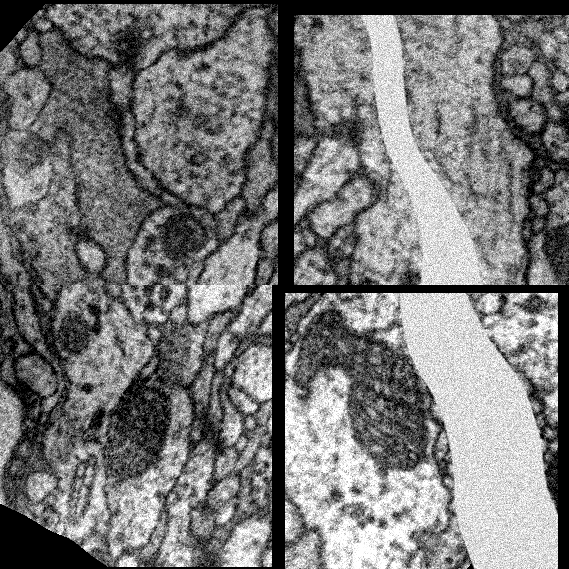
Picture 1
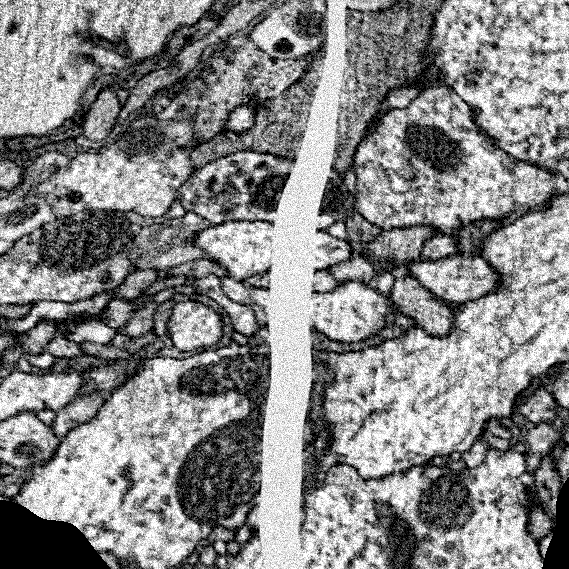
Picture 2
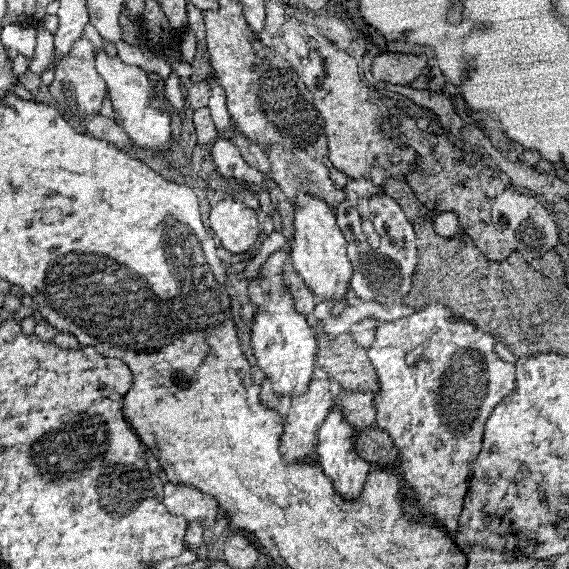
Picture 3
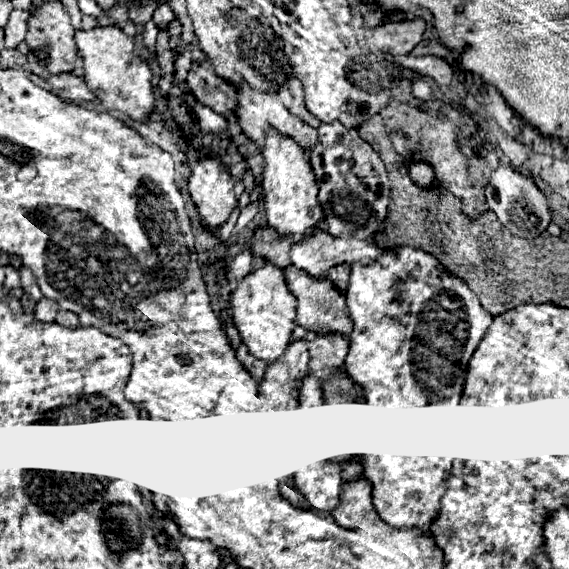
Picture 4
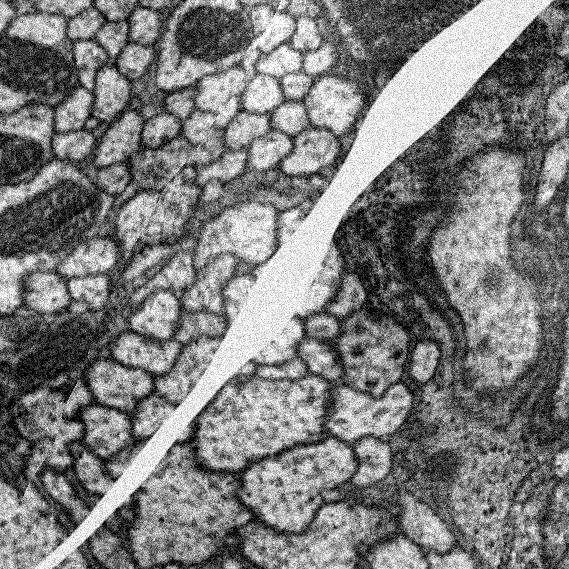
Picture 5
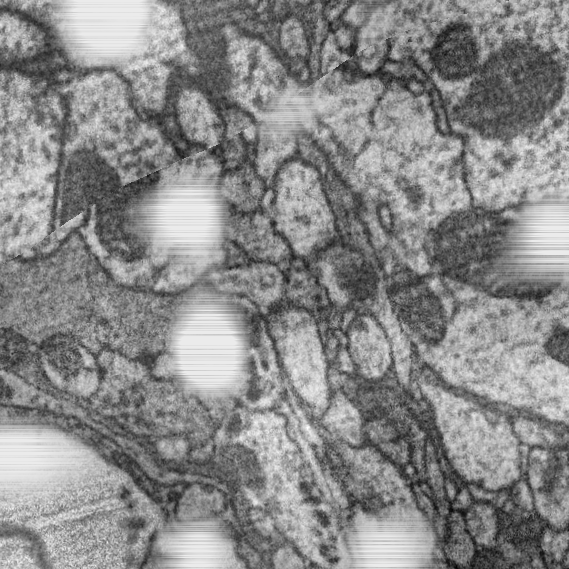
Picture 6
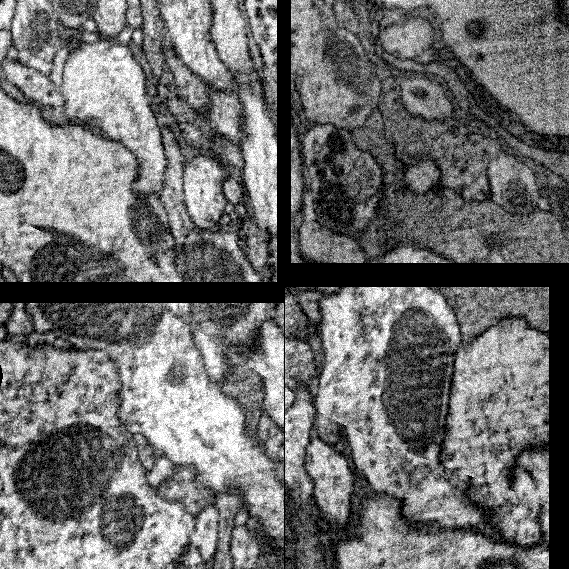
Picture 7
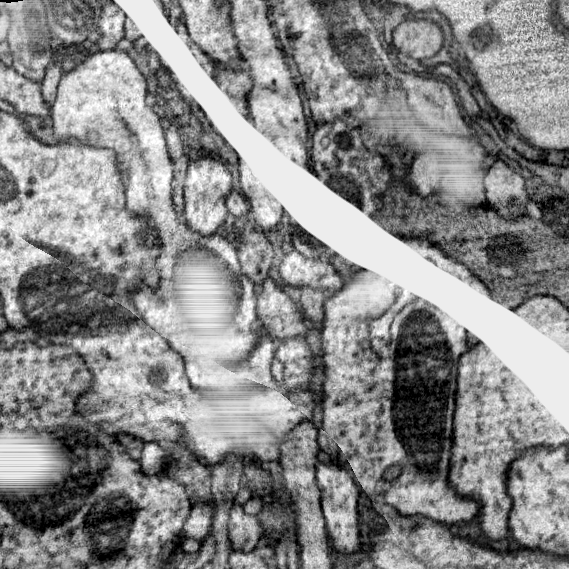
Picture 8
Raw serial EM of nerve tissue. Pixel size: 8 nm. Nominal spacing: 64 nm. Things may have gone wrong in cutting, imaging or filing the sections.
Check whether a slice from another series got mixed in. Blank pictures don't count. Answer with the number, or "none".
5

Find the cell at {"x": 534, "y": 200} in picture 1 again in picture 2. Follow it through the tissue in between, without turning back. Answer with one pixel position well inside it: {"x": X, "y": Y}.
{"x": 474, "y": 456}

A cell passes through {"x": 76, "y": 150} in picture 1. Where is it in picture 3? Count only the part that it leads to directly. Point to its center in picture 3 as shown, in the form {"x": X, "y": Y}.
{"x": 533, "y": 315}

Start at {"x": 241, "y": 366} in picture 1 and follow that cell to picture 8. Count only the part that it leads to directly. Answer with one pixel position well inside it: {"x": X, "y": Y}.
{"x": 208, "y": 183}

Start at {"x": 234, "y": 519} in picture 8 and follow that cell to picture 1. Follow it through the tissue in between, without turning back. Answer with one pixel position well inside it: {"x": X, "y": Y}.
{"x": 529, "y": 114}

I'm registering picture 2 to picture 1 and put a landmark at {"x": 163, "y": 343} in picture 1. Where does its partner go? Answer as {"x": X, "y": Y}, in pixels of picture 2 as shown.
{"x": 176, "y": 220}

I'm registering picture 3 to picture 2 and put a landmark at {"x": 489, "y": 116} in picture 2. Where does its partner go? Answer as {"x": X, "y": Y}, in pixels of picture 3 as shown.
{"x": 507, "y": 435}

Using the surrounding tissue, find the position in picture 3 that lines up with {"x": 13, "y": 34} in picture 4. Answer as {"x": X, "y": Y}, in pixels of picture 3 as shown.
{"x": 36, "y": 62}

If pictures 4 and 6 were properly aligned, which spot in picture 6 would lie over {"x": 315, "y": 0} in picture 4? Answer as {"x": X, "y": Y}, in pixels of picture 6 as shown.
{"x": 288, "y": 528}

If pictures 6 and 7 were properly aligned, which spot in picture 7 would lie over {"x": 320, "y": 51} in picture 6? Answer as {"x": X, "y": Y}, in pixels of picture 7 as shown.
{"x": 218, "y": 544}

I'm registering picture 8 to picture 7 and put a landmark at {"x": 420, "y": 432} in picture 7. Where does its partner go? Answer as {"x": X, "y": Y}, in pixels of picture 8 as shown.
{"x": 425, "y": 443}

